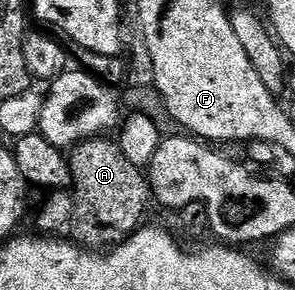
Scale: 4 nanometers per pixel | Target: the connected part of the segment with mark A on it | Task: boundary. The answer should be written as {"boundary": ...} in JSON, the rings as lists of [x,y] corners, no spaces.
{"boundary":[[[105,136],[88,138],[68,151],[69,171],[73,177],[71,195],[73,214],[67,225],[72,241],[82,248],[112,248],[138,229],[145,214],[145,201],[151,191],[142,167],[123,156],[116,141]]]}

